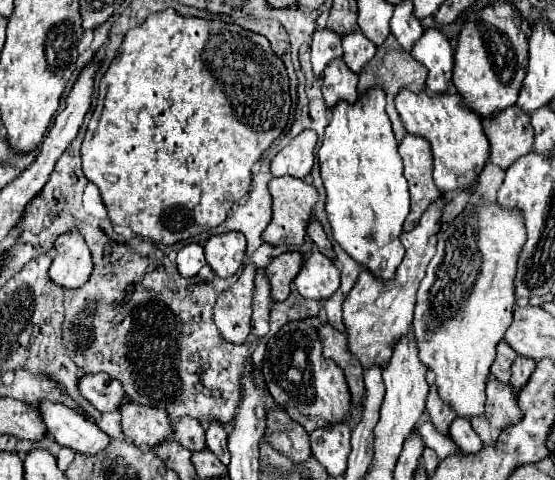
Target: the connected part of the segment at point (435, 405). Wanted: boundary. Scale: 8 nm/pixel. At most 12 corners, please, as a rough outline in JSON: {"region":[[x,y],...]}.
{"region":[[436,386],[426,398],[432,426],[450,438],[454,410],[442,404]]}

